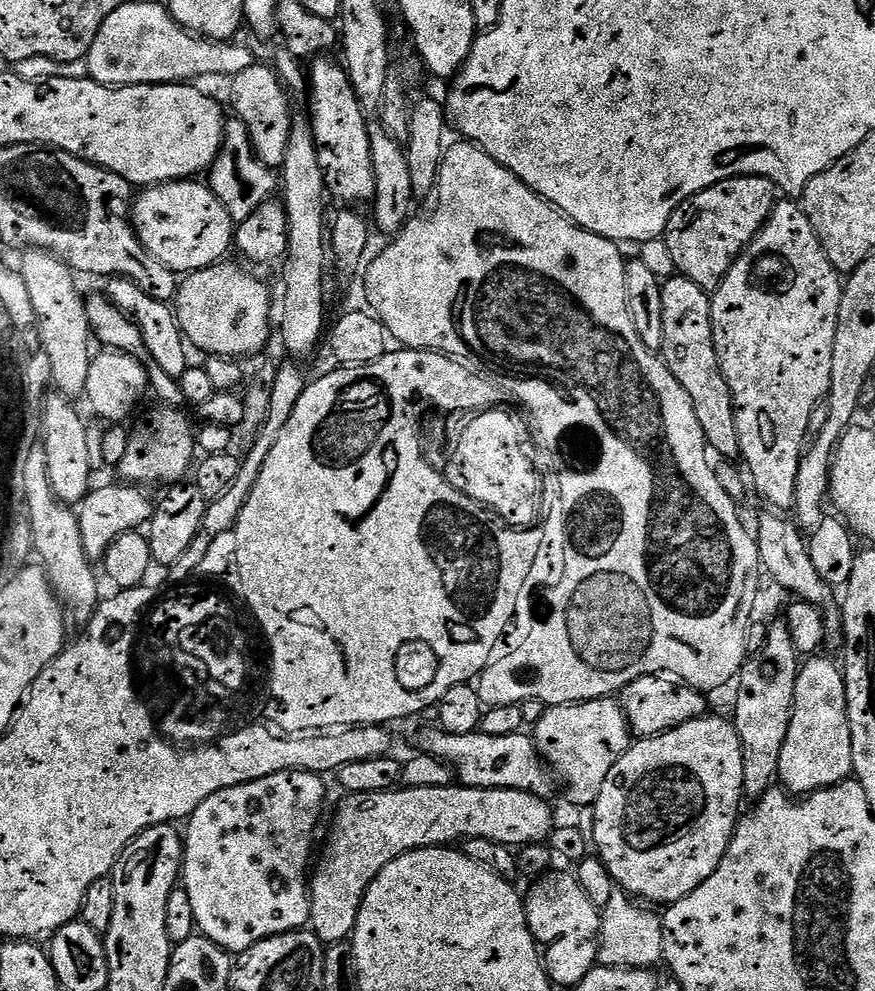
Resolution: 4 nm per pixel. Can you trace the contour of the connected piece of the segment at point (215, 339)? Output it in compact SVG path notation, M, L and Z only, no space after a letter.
M221 262L212 264L197 272L189 272L179 281L174 297L176 321L180 323L180 331L184 333L187 343L193 349L201 348L208 356L226 356L229 358L244 358L251 352L263 353L271 339L270 312L272 302L269 290L252 272L243 268L245 265Z

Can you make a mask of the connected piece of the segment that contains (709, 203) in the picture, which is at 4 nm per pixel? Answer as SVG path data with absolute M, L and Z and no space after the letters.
M735 176L682 201L662 237L670 246L677 273L706 290L717 288L745 246L764 228L777 202L778 189L765 176Z

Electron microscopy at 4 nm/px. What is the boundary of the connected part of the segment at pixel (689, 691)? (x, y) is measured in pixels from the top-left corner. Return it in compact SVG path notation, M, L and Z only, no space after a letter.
M667 674L643 676L630 682L624 687L624 691L619 693L618 699L620 711L628 720L631 735L636 738L669 732L686 722L696 720L709 711L709 697L705 693Z

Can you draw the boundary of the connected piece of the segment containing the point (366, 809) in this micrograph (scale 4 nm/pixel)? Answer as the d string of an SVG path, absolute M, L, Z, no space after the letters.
M401 787L391 792L349 795L347 799L332 824L332 837L324 848L324 857L320 865L318 860L310 876L310 928L328 946L351 937L365 890L394 858L419 848L452 846L470 838L490 838L490 842L509 846L539 844L551 837L554 827L552 808L545 797L513 788Z

